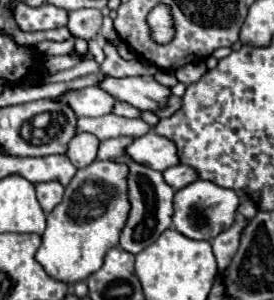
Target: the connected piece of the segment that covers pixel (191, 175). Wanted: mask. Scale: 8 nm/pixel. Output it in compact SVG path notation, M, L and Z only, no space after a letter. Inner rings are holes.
M175 165L175 167L169 167L167 171L163 171L163 177L173 189L183 189L183 187L191 185L193 181L197 181L199 173L189 165Z

